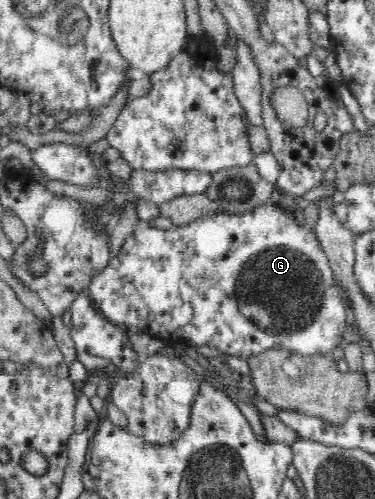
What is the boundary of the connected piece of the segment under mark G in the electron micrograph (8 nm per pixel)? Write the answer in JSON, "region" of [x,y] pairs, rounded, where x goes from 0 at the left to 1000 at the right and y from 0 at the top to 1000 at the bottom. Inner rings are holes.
{"region":[[[733,407],[677,415],[675,421],[648,431],[581,425],[565,433],[533,435],[501,449],[461,451],[453,459],[440,461],[389,453],[365,455],[349,473],[333,479],[317,507],[293,521],[285,535],[240,563],[229,579],[229,597],[272,635],[341,665],[397,667],[429,679],[440,691],[477,689],[480,683],[509,683],[520,691],[563,691],[563,695],[589,699],[605,711],[627,711],[648,721],[659,719],[659,713],[728,699],[797,703],[811,711],[869,711],[899,691],[909,691],[909,683],[915,683],[909,671],[925,653],[917,605],[907,599],[907,583],[885,551],[883,533],[840,461],[813,455],[808,445],[792,443],[792,435],[776,423],[744,419]]]}

